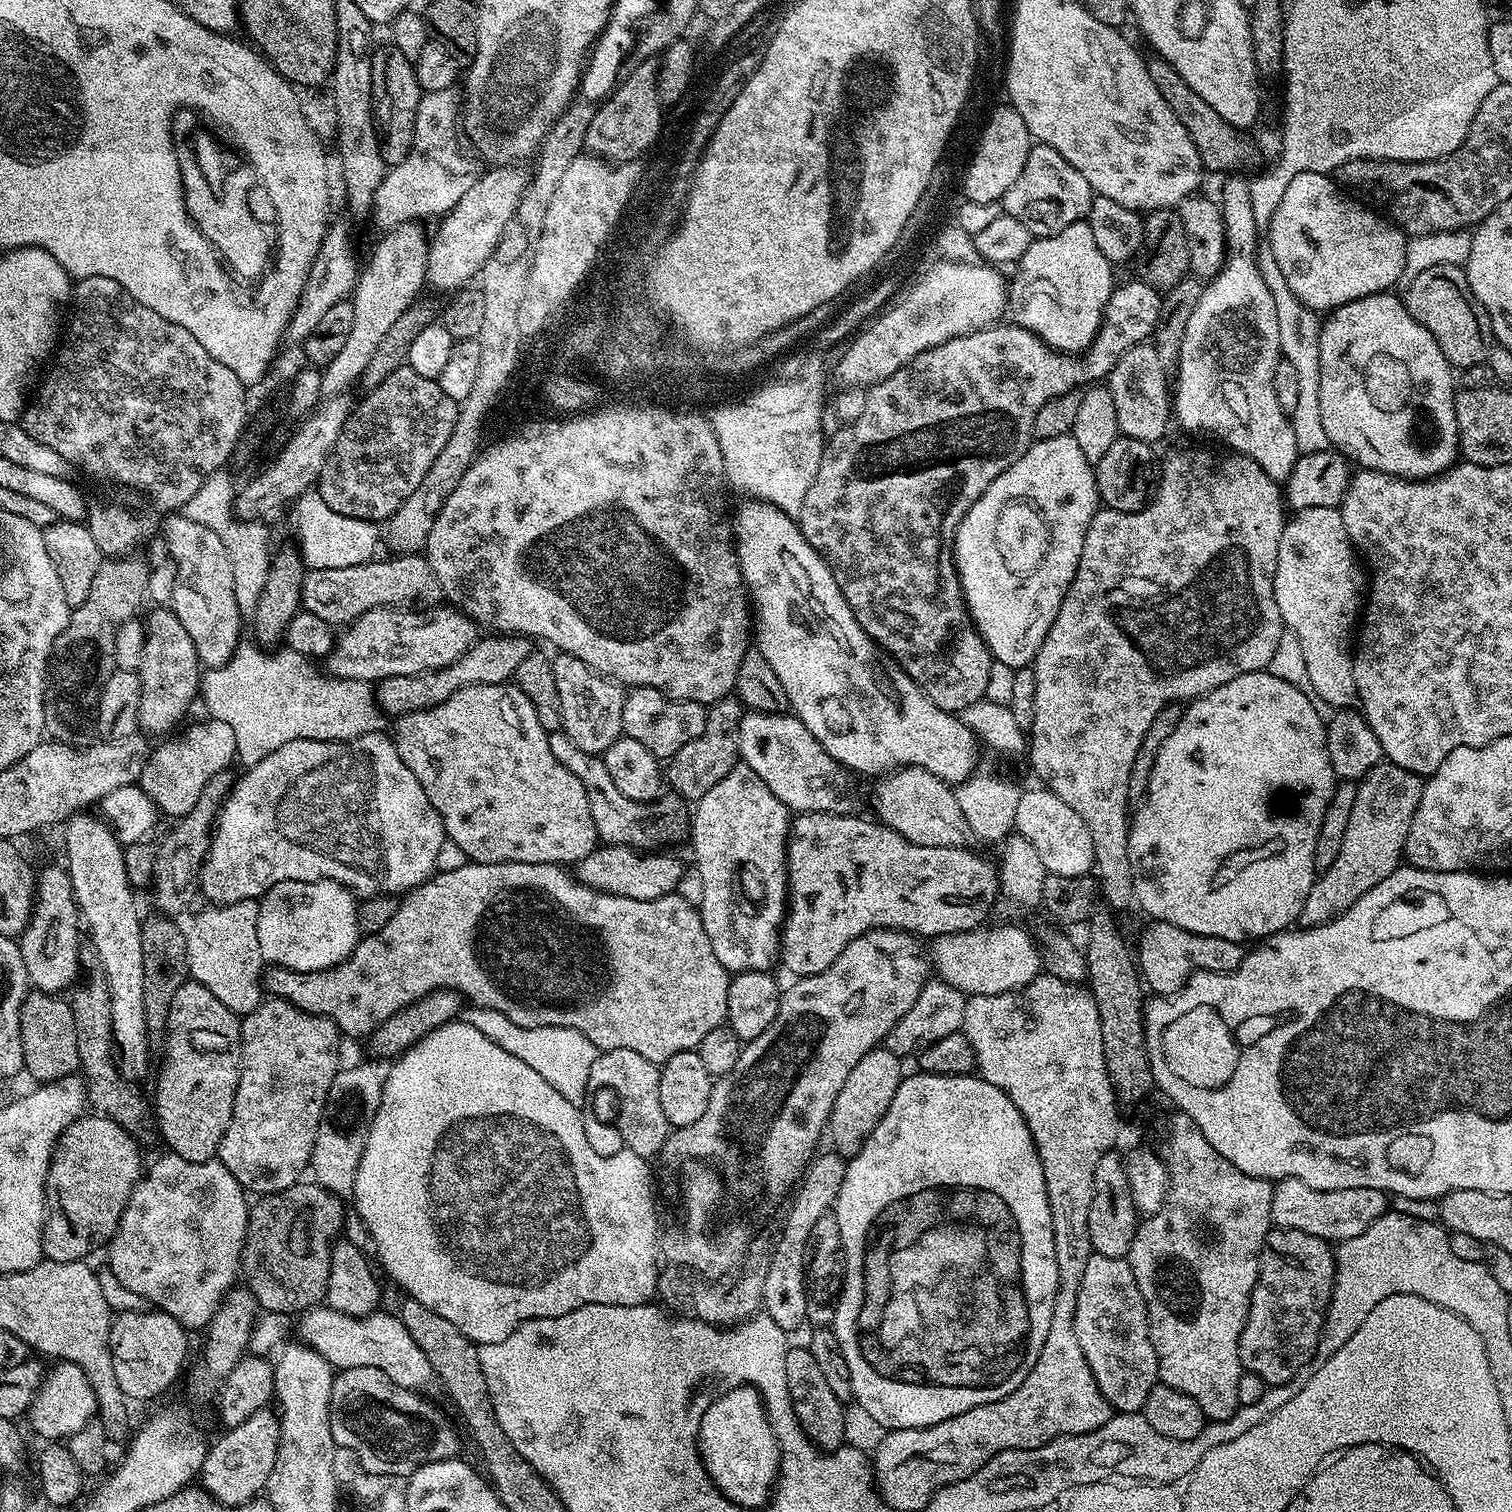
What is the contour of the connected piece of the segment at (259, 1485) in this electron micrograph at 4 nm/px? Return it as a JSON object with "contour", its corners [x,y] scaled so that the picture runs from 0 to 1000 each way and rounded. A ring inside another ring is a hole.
{"contour":[[[179,931],[172,931],[163,940],[147,948],[140,953],[131,979],[145,995],[162,995],[163,992],[170,991],[177,983],[185,950],[185,938]]]}

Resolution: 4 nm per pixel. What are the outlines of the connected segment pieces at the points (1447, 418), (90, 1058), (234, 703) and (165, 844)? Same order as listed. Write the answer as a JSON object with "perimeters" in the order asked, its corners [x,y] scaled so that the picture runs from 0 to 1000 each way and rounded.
{"perimeters":[[[[920,192],[906,194],[903,197],[898,197],[896,200],[890,200],[890,202],[882,204],[875,210],[873,215],[873,252],[872,253],[872,271],[874,271],[874,282],[877,284],[879,294],[883,298],[892,302],[899,310],[905,310],[916,312],[920,315],[927,315],[929,317],[946,317],[948,315],[957,312],[966,302],[966,282],[963,276],[964,255],[960,255],[962,244],[957,237],[951,231],[951,226],[948,226],[948,221],[940,216],[930,205],[928,198]]],[[[60,624],[54,625],[53,639],[56,647],[58,647],[56,650],[54,649],[48,654],[46,663],[49,671],[54,710],[58,715],[57,728],[63,736],[71,738],[82,746],[89,747],[97,737],[97,730],[92,721],[81,712],[77,703],[75,701],[75,691],[74,690],[74,677],[73,676],[72,653],[70,651],[69,643],[67,640],[63,627]]],[[[159,423],[152,437],[144,442],[137,442],[132,449],[132,463],[136,467],[136,472],[146,478],[149,478],[156,487],[156,501],[162,507],[167,507],[188,493],[190,491],[225,490],[239,487],[242,484],[253,483],[255,474],[251,470],[248,457],[244,450],[238,449],[224,449],[223,447],[212,446],[205,439],[203,435],[198,433],[190,434],[177,434],[166,423]]],[[[149,509],[142,512],[136,520],[134,521],[134,525],[131,530],[128,530],[128,536],[126,536],[122,540],[118,540],[116,545],[108,553],[106,558],[103,559],[103,567],[101,573],[101,584],[99,591],[103,595],[104,604],[112,607],[116,606],[116,603],[119,603],[127,595],[128,585],[130,584],[132,573],[138,564],[138,560],[140,556],[140,548],[143,544],[143,540],[146,538],[146,534],[148,529],[153,522],[155,513],[153,510]]]]}

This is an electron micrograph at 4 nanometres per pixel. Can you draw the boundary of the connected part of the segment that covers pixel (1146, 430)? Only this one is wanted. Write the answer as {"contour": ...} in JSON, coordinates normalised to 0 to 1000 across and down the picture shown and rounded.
{"contour":[[[764,227],[751,228],[747,231],[745,231],[745,234],[739,237],[735,247],[731,249],[731,256],[734,263],[737,263],[737,271],[739,274],[739,282],[742,288],[753,290],[761,294],[764,294],[765,291],[769,290],[772,287],[772,278],[774,280],[776,275],[776,265],[774,261],[774,246],[769,239],[769,237],[766,237]]]}

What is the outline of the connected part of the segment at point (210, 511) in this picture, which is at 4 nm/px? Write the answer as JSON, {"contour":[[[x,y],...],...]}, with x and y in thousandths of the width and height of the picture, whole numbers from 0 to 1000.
{"contour":[[[146,310],[139,313],[132,322],[128,329],[126,329],[119,337],[120,341],[126,343],[127,345],[136,348],[142,351],[146,356],[147,360],[149,361],[150,366],[152,366],[152,373],[155,382],[155,393],[157,397],[158,403],[161,407],[166,407],[169,404],[170,396],[175,389],[175,382],[177,378],[177,371],[179,370],[179,364],[177,365],[179,354],[176,349],[173,348],[173,345],[159,345],[155,343],[155,322],[153,323],[154,314],[150,310]]]}

